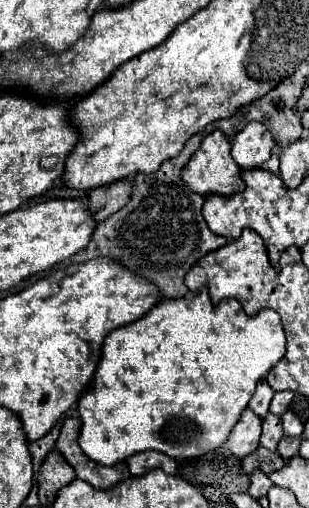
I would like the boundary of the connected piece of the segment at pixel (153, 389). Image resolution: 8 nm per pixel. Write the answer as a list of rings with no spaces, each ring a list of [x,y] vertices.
[[[201,291],[191,299],[185,299],[185,297],[161,299],[147,315],[143,315],[135,323],[125,325],[121,329],[115,329],[115,331],[111,331],[111,335],[107,335],[107,339],[103,343],[103,355],[101,355],[101,361],[97,365],[97,373],[79,399],[79,415],[81,415],[81,423],[83,423],[81,433],[79,433],[79,447],[83,449],[83,453],[87,457],[91,457],[95,463],[99,463],[103,467],[113,467],[119,461],[125,461],[127,457],[141,453],[141,451],[147,451],[147,449],[161,451],[173,459],[193,459],[193,457],[205,455],[209,451],[215,451],[227,441],[231,429],[239,421],[241,411],[247,407],[251,395],[255,393],[257,381],[263,379],[269,373],[269,369],[283,355],[285,355],[285,335],[283,335],[283,327],[281,327],[281,317],[273,309],[263,309],[255,317],[249,317],[237,299],[225,299],[219,305],[213,305],[207,291]]]

